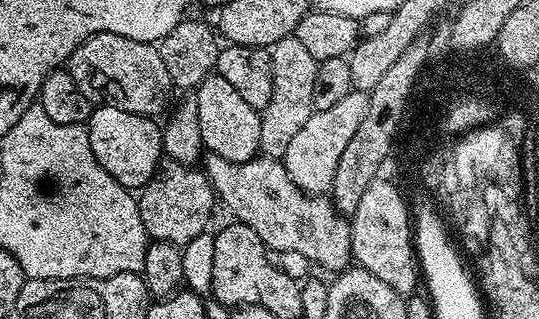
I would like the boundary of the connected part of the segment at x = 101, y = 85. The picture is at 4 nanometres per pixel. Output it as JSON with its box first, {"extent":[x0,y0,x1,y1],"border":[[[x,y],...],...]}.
{"extent":[65,32,173,118],"border":[[[102,32],[88,36],[77,50],[73,50],[65,68],[71,73],[73,82],[77,82],[77,90],[95,106],[112,104],[133,114],[155,118],[163,107],[168,107],[167,99],[173,93],[169,70],[165,70],[165,62],[161,62],[158,47],[133,38],[121,38],[121,34]]]}

